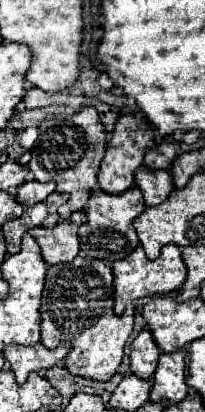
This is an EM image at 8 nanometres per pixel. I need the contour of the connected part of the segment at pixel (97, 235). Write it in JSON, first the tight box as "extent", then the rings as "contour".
{"extent":[79,186,145,262],"contour":[[[137,186],[121,192],[121,194],[107,194],[103,190],[93,190],[91,198],[85,206],[85,212],[89,216],[89,220],[85,224],[79,226],[79,240],[81,240],[81,252],[87,258],[99,258],[105,262],[117,262],[123,260],[125,256],[129,256],[139,240],[137,240],[137,232],[133,228],[133,220],[145,210],[145,200],[143,194]]]}

